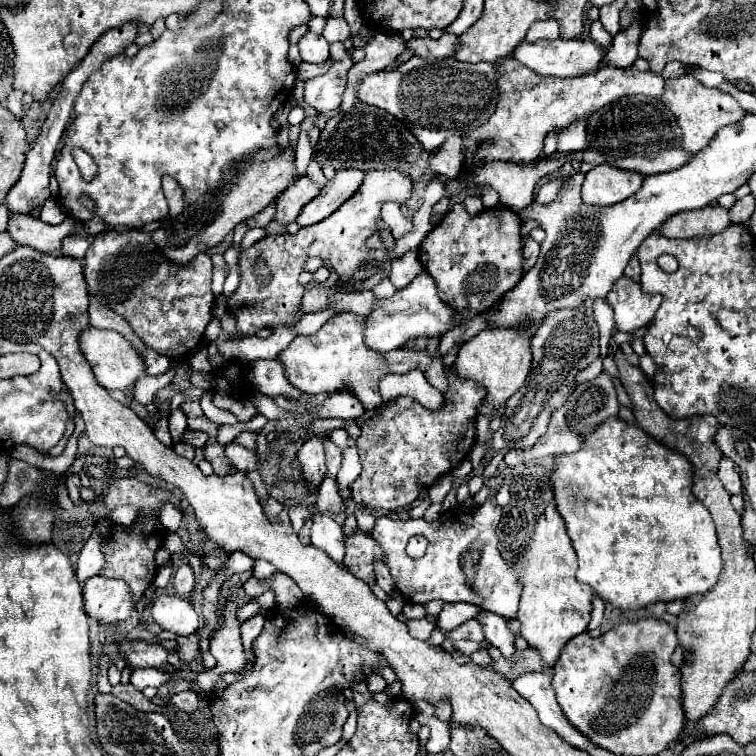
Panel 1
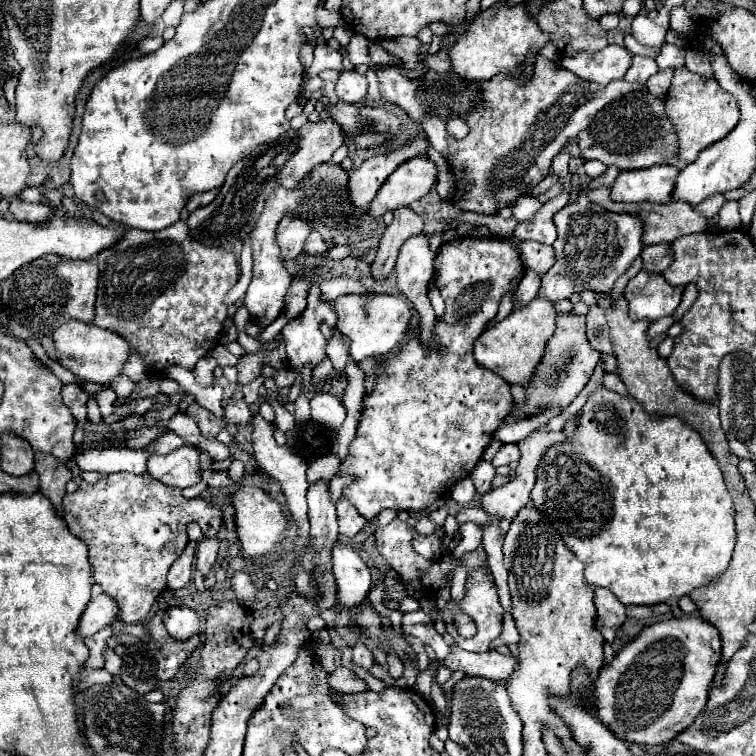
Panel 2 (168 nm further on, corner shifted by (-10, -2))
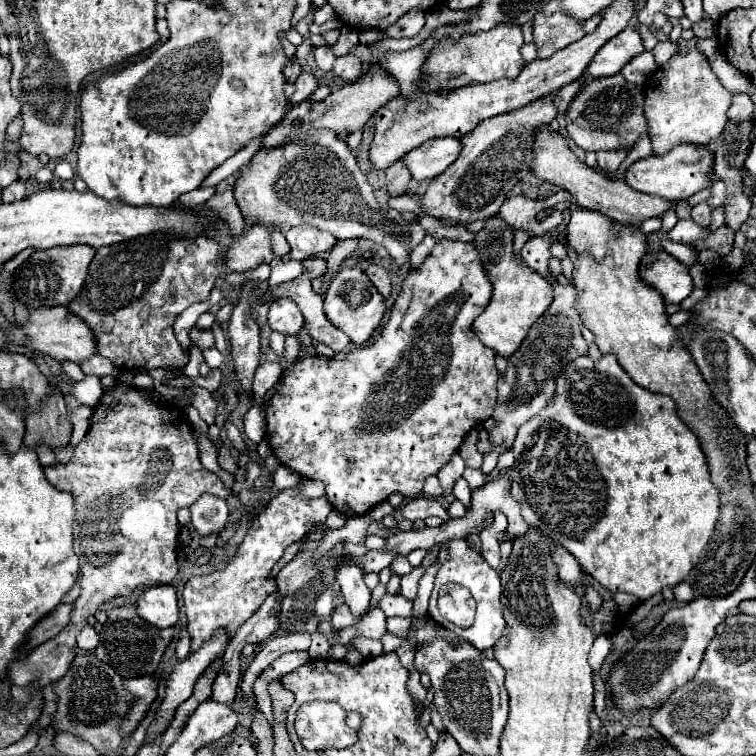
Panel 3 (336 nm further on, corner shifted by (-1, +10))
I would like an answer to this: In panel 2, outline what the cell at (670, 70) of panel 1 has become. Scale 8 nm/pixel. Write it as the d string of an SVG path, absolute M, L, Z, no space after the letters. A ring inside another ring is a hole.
M664 70L664 72L658 72L658 74L650 76L646 86L654 96L664 96L670 82L672 82L672 70Z

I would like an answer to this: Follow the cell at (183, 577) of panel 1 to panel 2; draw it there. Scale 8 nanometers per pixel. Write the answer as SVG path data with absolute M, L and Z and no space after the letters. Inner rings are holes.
M218 538L202 540L196 550L196 570L206 576L216 562L216 554L218 554Z

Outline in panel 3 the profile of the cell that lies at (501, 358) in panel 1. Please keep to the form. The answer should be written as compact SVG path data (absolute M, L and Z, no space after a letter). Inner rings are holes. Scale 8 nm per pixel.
M493 216L485 220L485 226L473 238L473 246L479 252L485 274L493 286L491 302L473 322L473 332L485 346L493 348L505 358L509 358L519 348L533 322L549 308L553 300L553 286L533 268L517 262L513 252L513 232L515 230L503 218Z

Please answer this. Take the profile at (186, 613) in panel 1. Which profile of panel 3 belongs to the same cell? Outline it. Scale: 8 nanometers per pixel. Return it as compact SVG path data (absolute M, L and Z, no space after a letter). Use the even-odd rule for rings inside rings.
M151 586L137 598L137 614L155 624L157 628L169 628L179 620L177 594L173 586Z

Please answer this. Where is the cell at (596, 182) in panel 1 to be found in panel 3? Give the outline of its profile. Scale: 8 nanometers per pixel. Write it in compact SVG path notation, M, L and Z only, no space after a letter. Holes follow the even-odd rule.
M677 144L673 150L669 150L663 156L649 156L643 160L637 160L625 174L625 182L643 194L661 196L671 202L689 200L693 194L705 190L713 182L713 152L699 144Z

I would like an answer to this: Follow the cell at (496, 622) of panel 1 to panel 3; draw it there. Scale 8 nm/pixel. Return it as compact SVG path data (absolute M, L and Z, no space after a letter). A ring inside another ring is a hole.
M451 538L451 540L445 542L445 548L449 550L449 558L439 566L439 572L437 572L437 578L435 578L435 588L433 588L433 594L431 594L431 600L429 600L429 616L435 622L443 624L447 630L455 632L459 638L469 640L473 646L477 646L483 652L483 650L492 648L493 644L501 638L503 630L505 630L505 620L501 616L501 602L499 602L499 596L503 592L501 584L499 584L499 572L493 570L479 552L471 550L471 546L469 546L469 542L465 538ZM447 582L463 584L465 588L469 588L471 596L477 602L477 616L475 616L475 622L473 622L473 626L469 630L459 628L459 626L455 626L451 622L445 622L445 618L437 610L437 592Z

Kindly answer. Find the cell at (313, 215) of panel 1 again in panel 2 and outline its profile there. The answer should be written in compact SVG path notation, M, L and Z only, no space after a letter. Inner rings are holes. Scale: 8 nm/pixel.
M414 140L402 150L374 156L362 162L360 168L354 168L348 172L348 190L350 190L350 204L356 212L364 214L368 204L374 200L376 192L384 184L384 180L408 158L414 158L418 154L426 154L428 140Z

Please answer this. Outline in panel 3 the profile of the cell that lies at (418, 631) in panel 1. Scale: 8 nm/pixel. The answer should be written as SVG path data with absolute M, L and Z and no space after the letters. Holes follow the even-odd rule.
M385 594L379 600L379 608L387 616L413 616L413 602L409 602L401 594Z

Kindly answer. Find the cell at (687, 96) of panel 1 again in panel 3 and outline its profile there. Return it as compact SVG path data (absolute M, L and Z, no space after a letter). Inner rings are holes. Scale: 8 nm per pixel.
M697 46L683 54L675 54L655 70L645 88L645 120L653 152L665 154L681 142L709 144L723 132L729 106L731 92L723 88L719 78L713 74L707 56Z

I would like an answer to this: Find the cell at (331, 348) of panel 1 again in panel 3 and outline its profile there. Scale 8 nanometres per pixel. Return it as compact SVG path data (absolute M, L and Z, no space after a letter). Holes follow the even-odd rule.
M289 298L275 300L269 306L269 326L271 326L271 330L277 330L285 336L297 334L303 326L303 314L299 312L299 308L293 300L289 300ZM277 318L279 318L279 326L283 330L277 330Z

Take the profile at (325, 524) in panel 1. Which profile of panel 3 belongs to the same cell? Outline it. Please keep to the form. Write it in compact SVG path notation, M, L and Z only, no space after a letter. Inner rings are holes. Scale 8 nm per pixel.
M347 558L337 570L337 582L341 586L341 594L345 604L351 608L353 616L363 616L369 610L371 590L363 582L363 570Z

